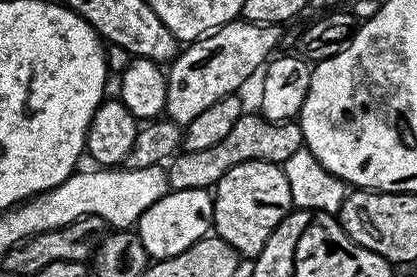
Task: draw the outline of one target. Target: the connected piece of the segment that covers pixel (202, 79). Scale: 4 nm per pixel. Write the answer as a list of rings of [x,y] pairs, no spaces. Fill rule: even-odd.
[[[244,19],[228,21],[223,27],[186,44],[167,69],[167,103],[164,116],[184,127],[195,115],[207,111],[211,103],[219,103],[229,93],[237,93],[240,85],[270,60],[273,48],[281,41],[282,26],[256,25]]]

